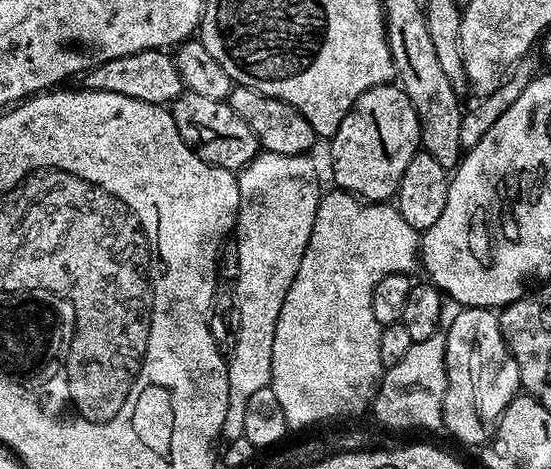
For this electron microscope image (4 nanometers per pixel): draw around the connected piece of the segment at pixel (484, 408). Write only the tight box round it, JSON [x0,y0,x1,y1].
[442,307,522,447]

